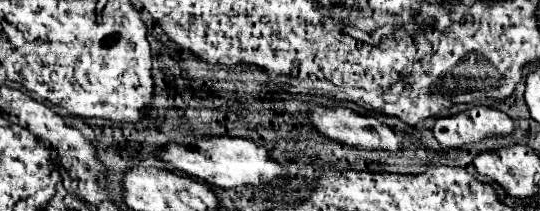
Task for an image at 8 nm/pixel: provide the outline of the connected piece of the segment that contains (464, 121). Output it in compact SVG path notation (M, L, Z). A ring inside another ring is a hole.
M473 105L461 115L437 117L433 135L445 149L465 149L487 135L509 135L513 121L499 109Z

